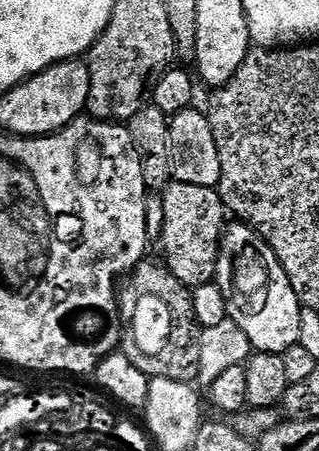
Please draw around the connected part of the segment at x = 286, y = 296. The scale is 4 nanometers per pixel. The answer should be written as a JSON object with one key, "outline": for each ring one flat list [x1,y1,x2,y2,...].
{"outline":[[243,224,229,225,225,229,224,237,220,239,220,255,216,261,217,288,226,296,226,308,229,319,238,324,252,345,253,351,261,354,283,354,294,347,300,340,302,316,300,301,274,252,256,231]]}

